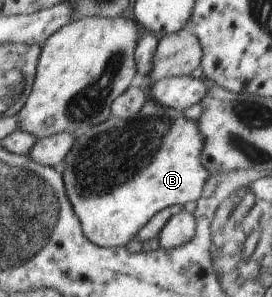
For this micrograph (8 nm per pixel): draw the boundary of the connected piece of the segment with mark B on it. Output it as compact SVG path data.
M142 31L135 50L136 72L144 79L142 87L148 95L145 105L131 118L109 117L77 136L71 151L66 155L66 169L61 173L68 200L79 218L85 237L102 248L126 246L161 209L169 205L184 205L197 201L211 175L200 158L204 148L204 135L198 121L186 118L182 111L166 108L153 98L149 98L152 84L148 78L153 69L153 56L158 40L159 36Z

